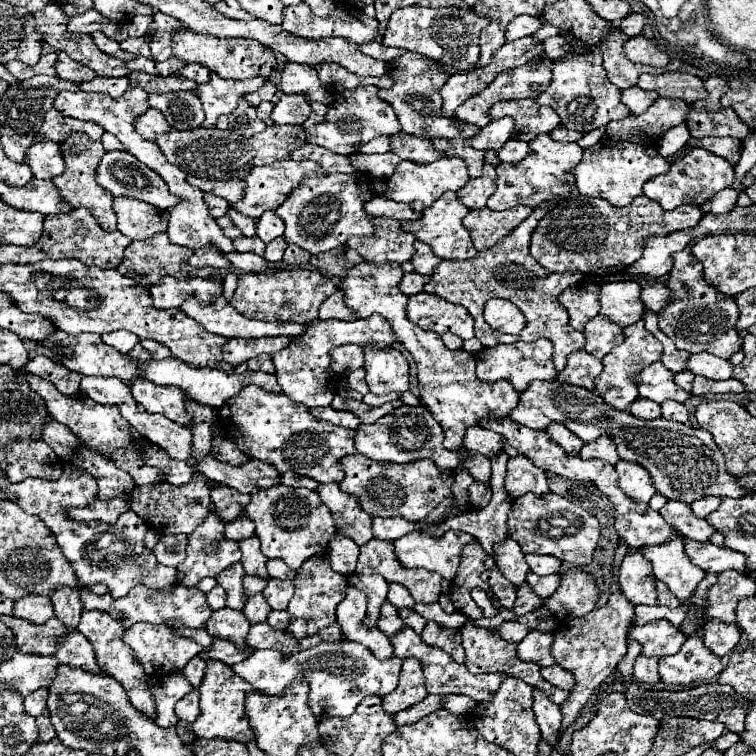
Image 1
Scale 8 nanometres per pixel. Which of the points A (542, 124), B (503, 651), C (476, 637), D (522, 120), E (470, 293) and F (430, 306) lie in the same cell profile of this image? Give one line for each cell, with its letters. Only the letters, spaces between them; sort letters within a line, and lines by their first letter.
A D
B C
E
F

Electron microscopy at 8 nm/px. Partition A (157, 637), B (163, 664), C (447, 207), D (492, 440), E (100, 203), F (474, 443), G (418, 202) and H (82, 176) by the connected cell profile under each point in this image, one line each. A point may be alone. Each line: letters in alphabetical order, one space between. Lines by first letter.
A B
C
D F
E H
G

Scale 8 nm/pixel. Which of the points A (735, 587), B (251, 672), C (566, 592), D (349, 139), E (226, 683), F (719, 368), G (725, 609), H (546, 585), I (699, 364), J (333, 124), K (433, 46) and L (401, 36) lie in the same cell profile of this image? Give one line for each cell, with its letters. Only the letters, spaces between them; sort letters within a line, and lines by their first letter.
A G
B
C
D J
E
F I
H
K L

